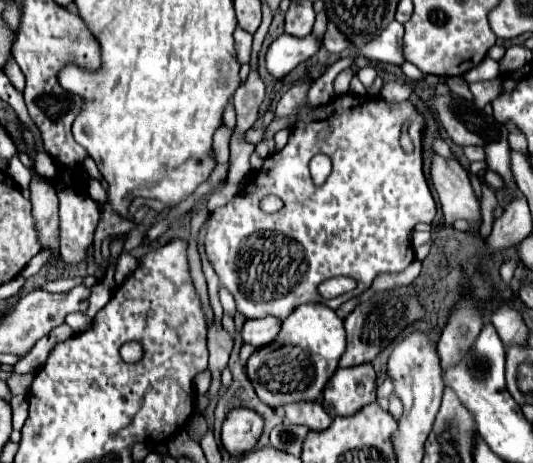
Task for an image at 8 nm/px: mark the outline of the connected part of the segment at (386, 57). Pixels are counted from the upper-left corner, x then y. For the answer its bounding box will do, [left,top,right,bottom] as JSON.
[359,21,403,65]

